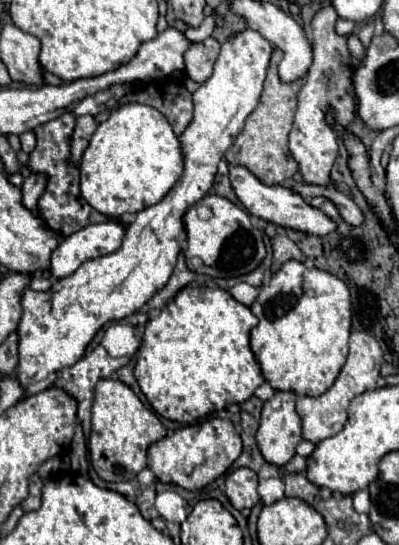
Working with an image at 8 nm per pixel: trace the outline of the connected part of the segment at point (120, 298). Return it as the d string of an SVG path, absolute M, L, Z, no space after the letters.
M246 30L238 34L234 40L228 40L222 44L222 50L214 62L212 76L194 92L194 118L188 124L188 128L182 132L182 152L184 152L184 174L174 184L174 188L154 206L144 208L136 214L136 220L128 224L124 242L120 250L94 258L90 262L84 262L72 276L66 276L62 280L54 280L52 288L48 292L34 292L26 288L26 294L22 296L22 320L18 324L18 366L16 366L16 378L22 388L28 388L30 384L36 384L38 380L44 380L48 374L58 372L66 366L74 366L86 350L86 346L92 342L94 334L112 320L122 320L136 310L140 310L158 290L164 288L168 278L172 276L172 270L176 266L178 252L182 250L182 244L186 242L186 228L184 228L184 214L192 204L196 204L214 184L218 162L222 160L224 152L232 146L234 138L244 126L246 116L256 108L262 92L262 82L268 70L272 54L272 44L258 34L256 30Z

